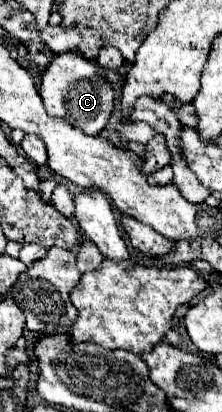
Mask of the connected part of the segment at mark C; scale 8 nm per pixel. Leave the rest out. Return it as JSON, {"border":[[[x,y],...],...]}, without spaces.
{"border":[[[74,51],[58,53],[44,69],[40,97],[44,99],[44,107],[50,117],[64,119],[74,129],[82,129],[86,135],[98,135],[106,127],[114,109],[114,89],[104,77],[104,69]]]}

